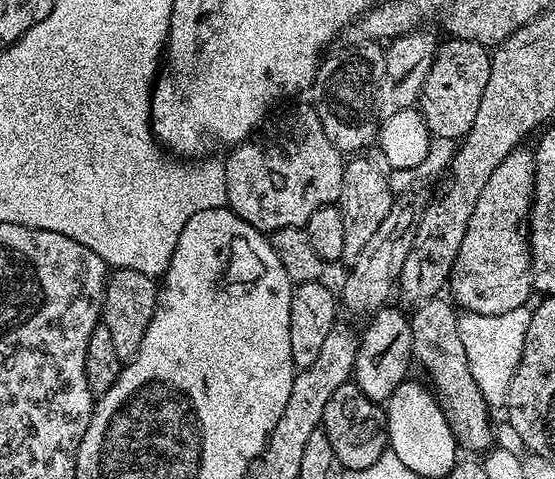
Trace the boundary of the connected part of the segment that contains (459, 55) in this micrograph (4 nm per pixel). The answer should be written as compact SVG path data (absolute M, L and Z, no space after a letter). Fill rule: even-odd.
M446 38L437 48L419 98L419 110L430 136L461 141L468 134L479 110L491 72L490 48L466 39Z

